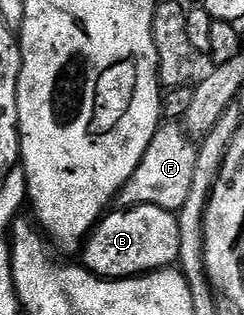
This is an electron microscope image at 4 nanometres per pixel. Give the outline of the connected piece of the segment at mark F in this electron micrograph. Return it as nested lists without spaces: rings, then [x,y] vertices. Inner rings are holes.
[[[163,123],[153,135],[137,171],[125,183],[117,198],[120,206],[156,205],[162,209],[177,211],[185,207],[189,191],[193,187],[195,172],[199,169],[199,150],[186,129],[179,123]]]

